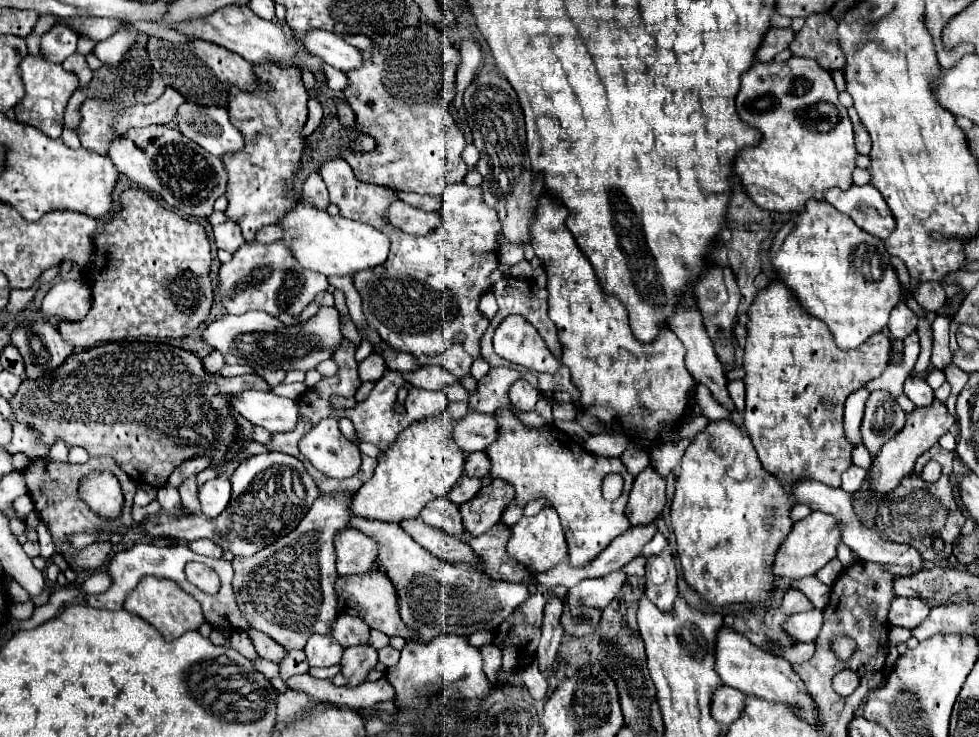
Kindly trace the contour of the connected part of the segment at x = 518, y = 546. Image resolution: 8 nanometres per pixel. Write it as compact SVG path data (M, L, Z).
M543 508L537 516L533 518L521 518L513 528L511 528L511 540L507 542L507 550L513 558L517 558L521 564L535 572L545 572L557 566L567 558L567 542L563 536L563 528L559 524L559 516L553 508Z

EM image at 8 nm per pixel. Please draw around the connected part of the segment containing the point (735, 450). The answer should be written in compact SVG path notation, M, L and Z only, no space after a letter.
M729 420L709 422L709 426L695 436L681 460L681 474L675 484L675 498L671 504L671 528L677 540L677 558L681 562L685 582L701 594L711 606L727 604L759 604L771 598L777 576L773 574L775 554L785 542L791 520L793 500L783 484L769 474L751 444L751 438L743 434Z

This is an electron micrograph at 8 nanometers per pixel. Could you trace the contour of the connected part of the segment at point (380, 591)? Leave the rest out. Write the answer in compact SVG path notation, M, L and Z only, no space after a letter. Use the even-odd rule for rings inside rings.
M373 568L371 572L367 572L363 576L343 576L337 580L335 590L337 590L338 596L339 615L359 616L369 624L369 628L379 630L387 636L401 636L405 640L413 638L413 632L399 618L395 588L393 588L391 580L387 578L387 574L381 572L379 568L377 570Z

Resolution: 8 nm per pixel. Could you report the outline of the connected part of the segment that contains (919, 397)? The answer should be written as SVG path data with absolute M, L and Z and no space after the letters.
M911 374L907 380L905 380L905 396L917 406L917 408L923 408L923 406L931 406L935 396L933 396L933 388L927 384L925 378L917 376L917 374Z

